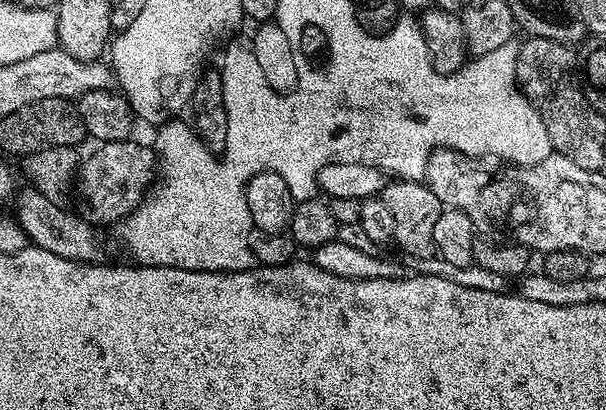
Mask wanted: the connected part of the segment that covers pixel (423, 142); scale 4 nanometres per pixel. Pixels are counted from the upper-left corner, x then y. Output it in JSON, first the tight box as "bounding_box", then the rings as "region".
{"bounding_box":[116,25,552,272],"region":[[[419,25],[414,30],[414,42],[418,42],[418,114],[370,114],[370,118],[294,118],[294,114],[286,114],[286,102],[282,102],[282,95],[279,91],[271,89],[268,80],[264,80],[264,72],[258,70],[258,65],[254,59],[253,49],[249,45],[246,46],[230,46],[226,50],[226,55],[222,58],[222,78],[220,86],[222,94],[220,100],[224,104],[227,112],[227,121],[225,123],[224,151],[222,159],[218,159],[215,152],[209,145],[206,145],[199,137],[198,131],[191,125],[189,121],[178,122],[179,120],[166,120],[157,127],[158,139],[152,142],[153,149],[156,151],[157,157],[160,159],[160,182],[162,178],[162,186],[155,185],[153,189],[146,194],[135,208],[126,218],[117,223],[116,230],[122,237],[124,245],[130,249],[134,256],[135,263],[144,266],[175,266],[176,268],[184,268],[185,270],[217,270],[219,272],[233,272],[235,270],[249,270],[255,265],[256,259],[253,254],[253,248],[250,246],[250,235],[252,233],[252,225],[249,216],[249,210],[246,207],[246,185],[258,173],[266,170],[272,173],[279,173],[288,185],[292,188],[298,186],[313,187],[318,181],[318,173],[325,165],[328,164],[352,164],[359,162],[360,164],[377,166],[386,176],[393,176],[398,180],[420,180],[426,175],[426,161],[439,148],[447,150],[457,150],[459,154],[466,154],[470,158],[479,160],[494,159],[501,160],[506,164],[516,166],[534,166],[540,160],[544,160],[552,152],[550,141],[548,140],[548,132],[544,128],[542,118],[536,112],[536,108],[522,95],[518,89],[516,82],[516,56],[518,55],[518,46],[513,41],[505,42],[503,46],[497,46],[494,50],[490,50],[487,54],[478,54],[474,59],[467,61],[462,69],[456,71],[455,74],[439,74],[430,63],[430,53],[428,46],[424,44],[424,36],[422,35],[422,27]]]}

